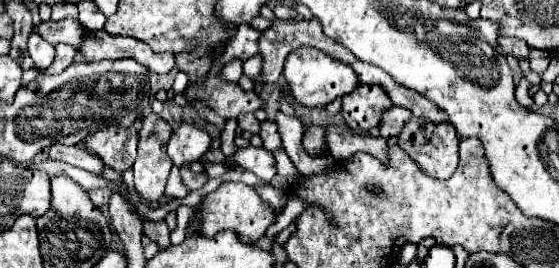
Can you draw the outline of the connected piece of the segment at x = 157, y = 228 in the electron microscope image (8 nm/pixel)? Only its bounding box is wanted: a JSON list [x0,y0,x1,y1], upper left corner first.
[144,221,170,249]

